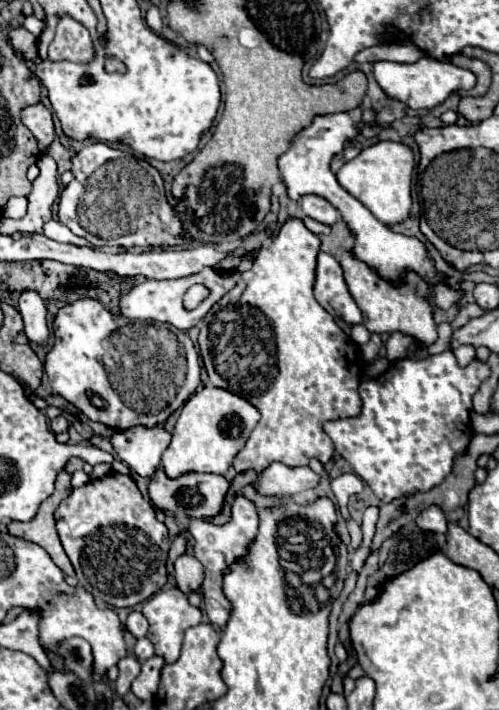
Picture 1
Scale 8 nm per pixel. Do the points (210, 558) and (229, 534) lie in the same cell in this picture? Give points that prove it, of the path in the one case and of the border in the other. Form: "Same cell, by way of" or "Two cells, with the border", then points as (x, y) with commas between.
Same cell, by way of (210, 551)

